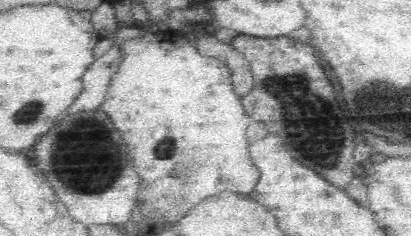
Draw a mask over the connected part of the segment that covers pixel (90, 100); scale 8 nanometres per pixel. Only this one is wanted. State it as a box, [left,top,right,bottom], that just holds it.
[68,48,118,116]

